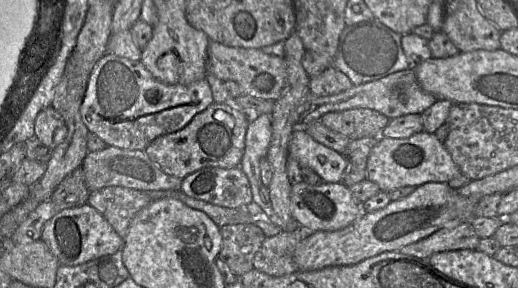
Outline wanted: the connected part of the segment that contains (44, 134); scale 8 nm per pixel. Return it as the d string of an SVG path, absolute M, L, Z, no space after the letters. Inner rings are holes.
M53 107L41 111L35 120L35 137L46 147L55 149L67 136L63 117Z

